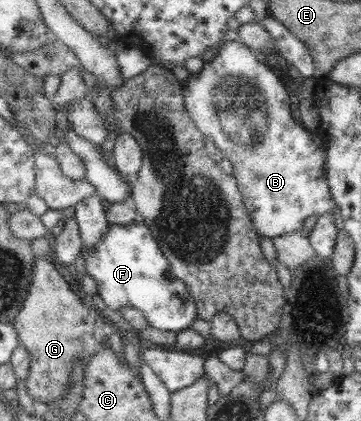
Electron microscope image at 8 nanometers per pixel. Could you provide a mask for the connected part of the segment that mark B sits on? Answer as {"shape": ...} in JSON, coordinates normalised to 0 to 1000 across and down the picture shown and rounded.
{"shape":[[[665,95],[626,97],[618,102],[604,133],[598,133],[593,143],[565,152],[560,166],[548,176],[529,176],[529,185],[512,190],[504,200],[512,240],[510,249],[515,252],[515,264],[526,268],[526,278],[537,285],[543,302],[560,314],[568,335],[573,330],[587,330],[598,352],[620,361],[620,375],[629,375],[643,387],[648,423],[659,428],[657,439],[665,463],[670,466],[679,494],[684,496],[687,511],[693,511],[698,532],[704,542],[709,542],[717,563],[726,561],[726,565],[753,570],[753,565],[781,561],[781,556],[825,553],[842,542],[842,523],[848,523],[848,518],[925,506],[934,487],[917,470],[906,418],[898,409],[898,382],[906,378],[900,349],[886,349],[870,337],[867,311],[831,299],[831,295],[814,285],[803,264],[803,223],[792,219],[784,195],[753,171],[720,128],[695,119]]]}

